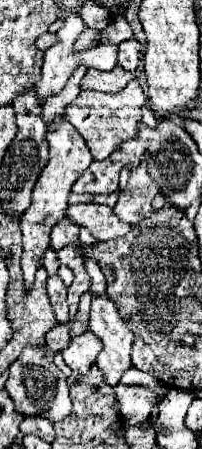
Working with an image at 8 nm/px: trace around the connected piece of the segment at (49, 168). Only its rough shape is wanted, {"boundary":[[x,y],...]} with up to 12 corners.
{"boundary":[[60,117],[50,161],[22,215],[22,273],[30,291],[52,227],[92,163],[82,135]]}

